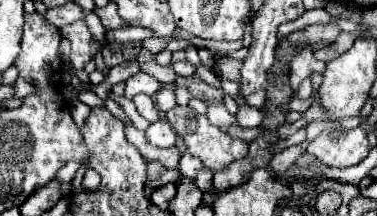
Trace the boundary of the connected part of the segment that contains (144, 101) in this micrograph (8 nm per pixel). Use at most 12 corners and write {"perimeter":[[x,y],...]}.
{"perimeter":[[136,95],[138,113],[152,124],[159,120],[159,110],[152,97]]}

